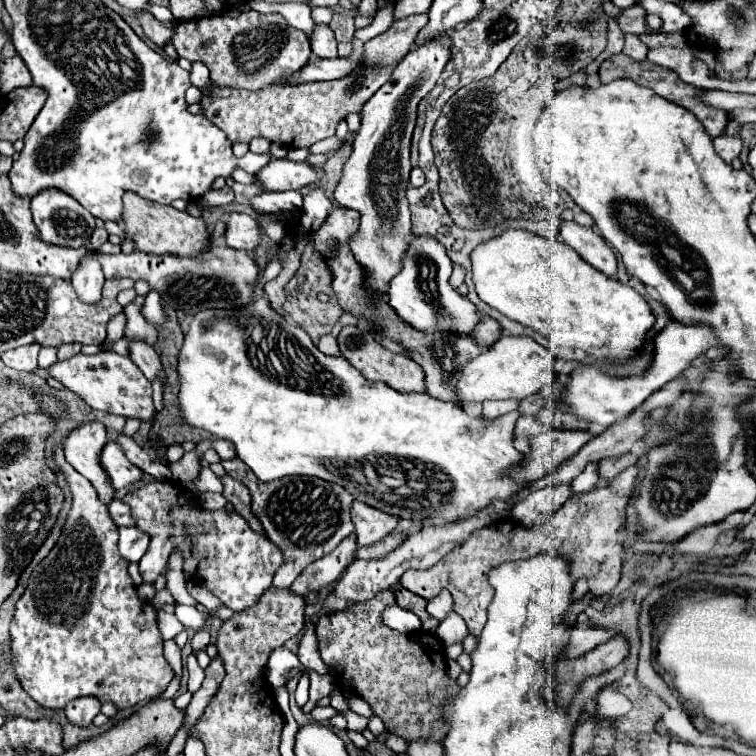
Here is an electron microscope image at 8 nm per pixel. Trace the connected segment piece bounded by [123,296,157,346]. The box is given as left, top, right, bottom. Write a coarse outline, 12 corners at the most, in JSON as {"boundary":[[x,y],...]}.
{"boundary":[[143,296],[123,308],[127,318],[125,336],[143,338],[149,346],[157,340],[157,330],[141,316]]}

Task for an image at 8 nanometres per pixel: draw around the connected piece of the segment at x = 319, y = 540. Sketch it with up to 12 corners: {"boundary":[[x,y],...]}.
{"boundary":[[221,460],[249,488],[251,512],[285,554],[289,588],[305,566],[355,530],[353,496],[313,476],[261,482]]}

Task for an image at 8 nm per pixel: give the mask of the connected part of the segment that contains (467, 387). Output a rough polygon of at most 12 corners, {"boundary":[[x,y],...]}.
{"boundary":[[501,336],[465,364],[463,404],[523,400],[555,380],[555,356]]}

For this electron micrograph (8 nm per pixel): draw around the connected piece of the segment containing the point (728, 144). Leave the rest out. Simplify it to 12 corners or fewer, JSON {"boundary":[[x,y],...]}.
{"boundary":[[721,134],[713,140],[717,154],[731,162],[741,152],[741,138]]}

